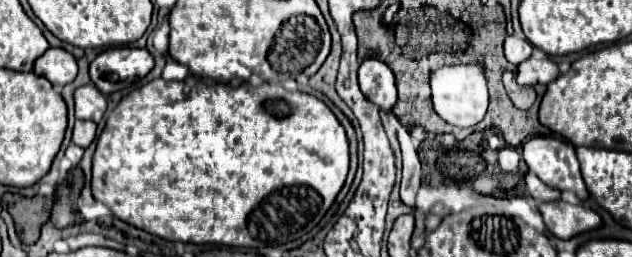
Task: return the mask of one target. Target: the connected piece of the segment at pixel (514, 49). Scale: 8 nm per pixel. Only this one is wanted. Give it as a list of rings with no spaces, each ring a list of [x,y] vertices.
[[[508,37],[506,43],[504,43],[504,53],[506,53],[506,59],[512,65],[520,65],[520,61],[526,61],[528,57],[532,57],[534,49],[532,49],[532,45],[526,39]]]

